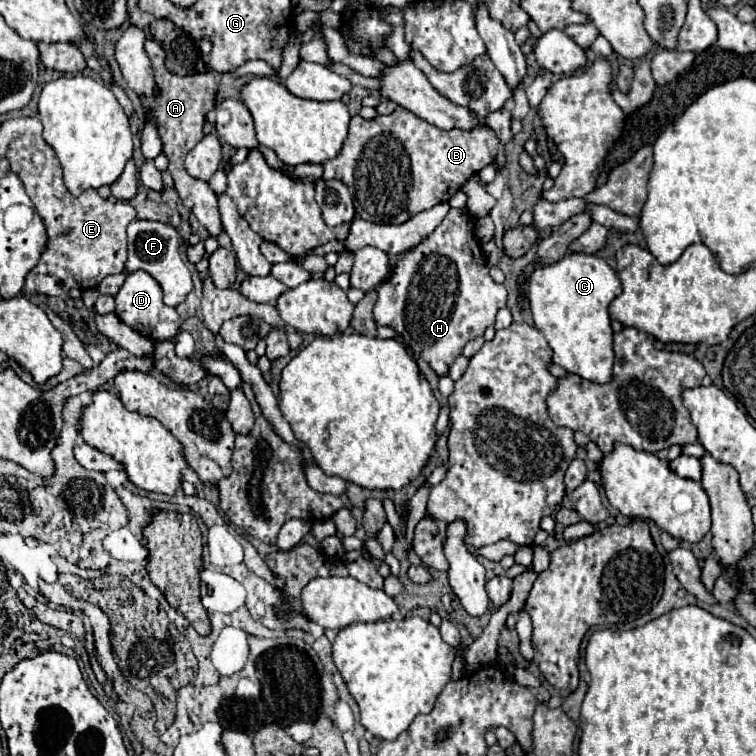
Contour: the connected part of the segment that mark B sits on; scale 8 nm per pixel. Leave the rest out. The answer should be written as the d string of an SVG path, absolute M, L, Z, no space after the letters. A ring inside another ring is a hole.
M398 106L398 112L392 112L390 116L378 116L374 120L364 120L360 116L354 116L350 120L350 132L346 140L346 148L342 148L342 156L336 156L334 160L328 160L324 164L324 180L342 180L356 206L356 214L362 220L374 222L374 224L404 224L412 216L450 200L462 184L476 172L480 172L484 166L488 166L496 152L498 152L498 138L490 128L474 128L474 132L458 132L458 130L440 130L416 116L414 112Z

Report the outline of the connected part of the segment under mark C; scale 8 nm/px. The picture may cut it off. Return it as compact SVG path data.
M572 252L558 262L538 266L530 274L528 302L534 326L546 336L554 364L594 384L610 380L614 352L608 306L620 292L622 286L616 272L594 254Z

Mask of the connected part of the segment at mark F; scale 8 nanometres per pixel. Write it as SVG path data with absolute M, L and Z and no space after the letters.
M134 220L128 228L128 262L126 270L146 270L162 288L164 304L176 308L182 304L192 290L192 272L180 258L180 234L170 224L150 222L150 220Z

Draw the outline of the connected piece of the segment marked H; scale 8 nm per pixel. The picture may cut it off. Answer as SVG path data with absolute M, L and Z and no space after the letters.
M451 208L442 224L424 242L420 242L420 246L396 258L396 264L398 266L392 278L380 284L380 288L376 290L378 300L374 306L374 320L380 326L390 326L392 330L396 330L412 346L412 350L416 350L422 360L432 366L438 376L448 374L448 368L452 366L456 356L462 354L466 342L482 336L484 330L494 324L496 312L504 308L508 300L506 288L502 284L496 284L488 274L486 258L474 236L474 220L463 208Z

